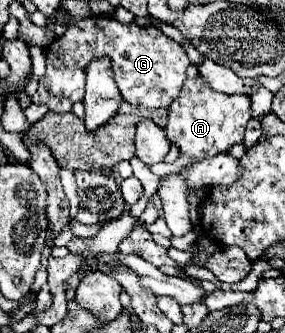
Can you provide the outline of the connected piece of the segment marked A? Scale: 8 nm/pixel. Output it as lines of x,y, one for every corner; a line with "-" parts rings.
197,75
195,79
185,79
179,99
171,103
165,133
171,143
177,143
181,147
183,155
191,155
195,161
201,161
227,151
235,143
241,143
245,125
251,117
253,113
249,95
217,93
201,75

